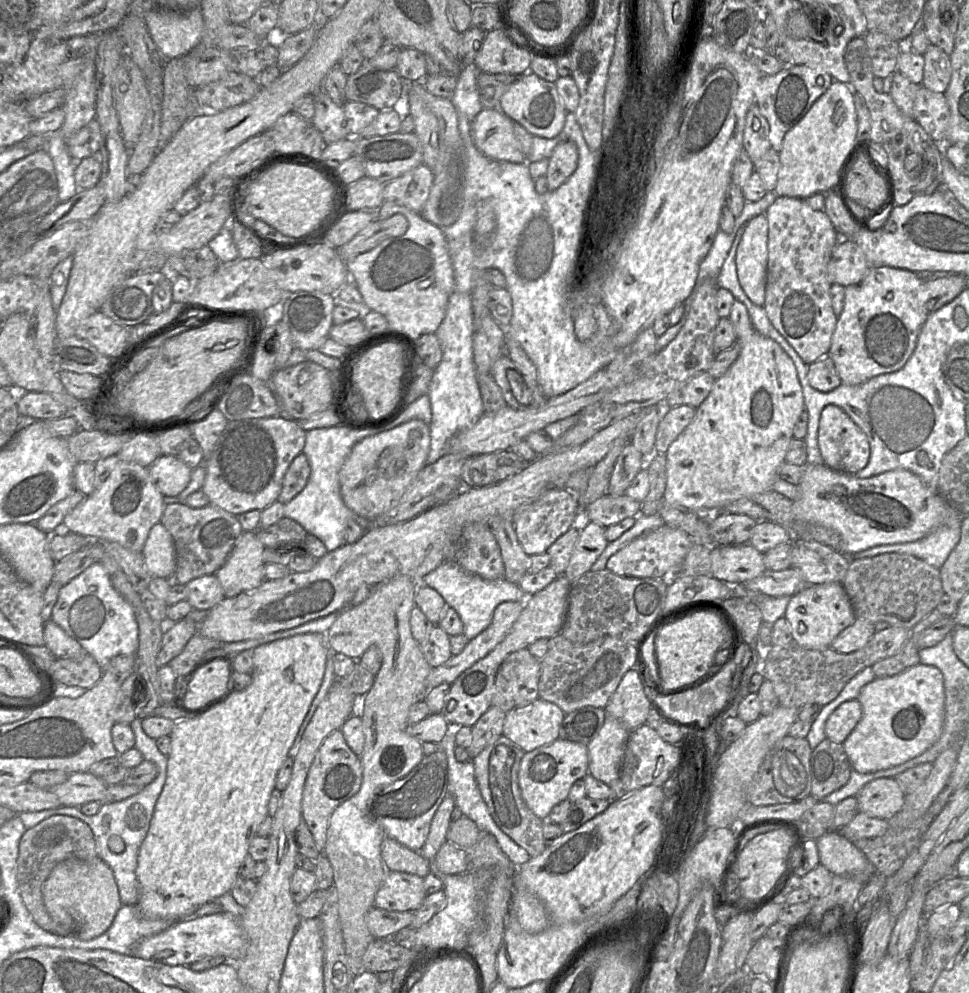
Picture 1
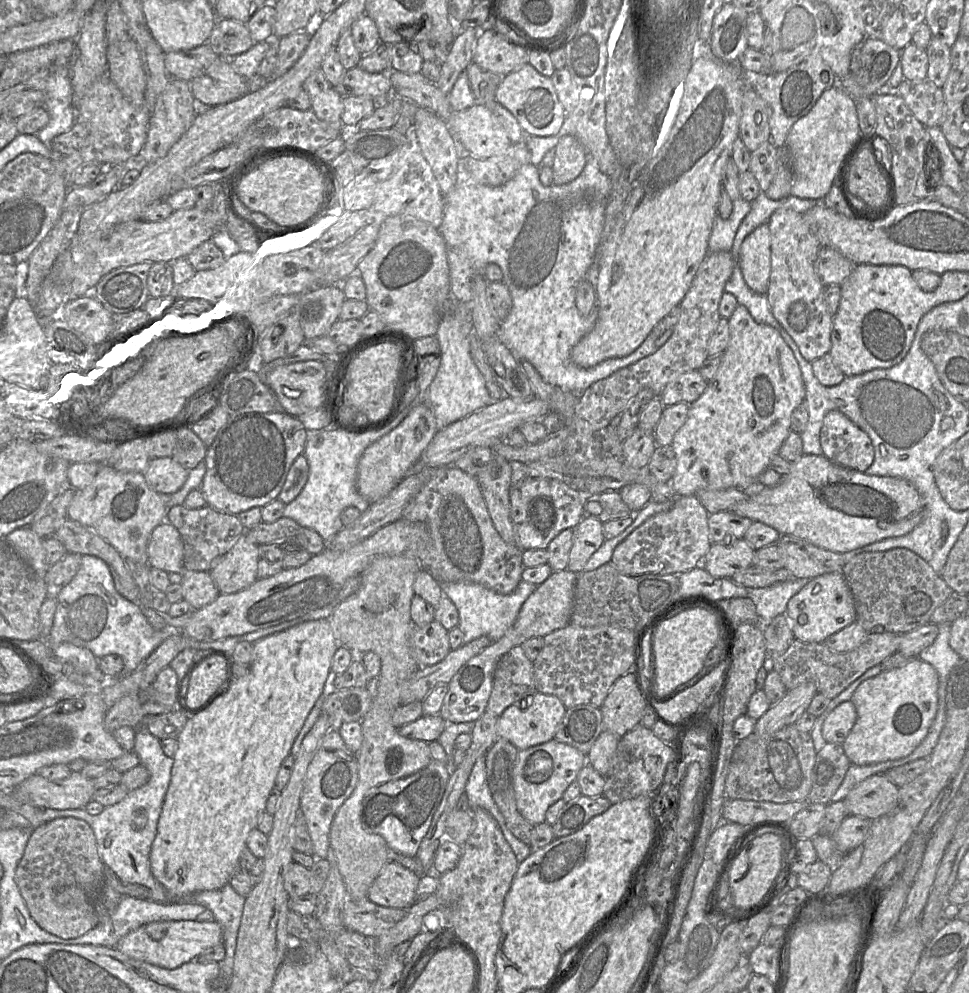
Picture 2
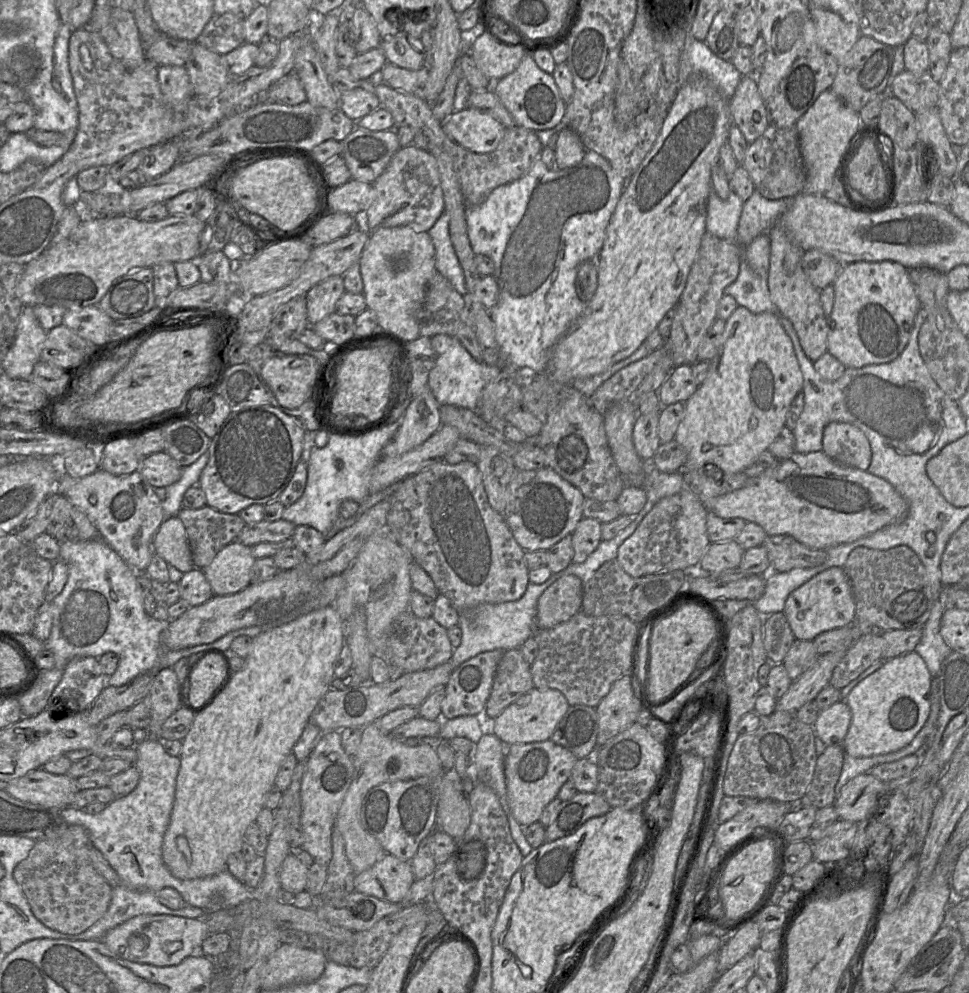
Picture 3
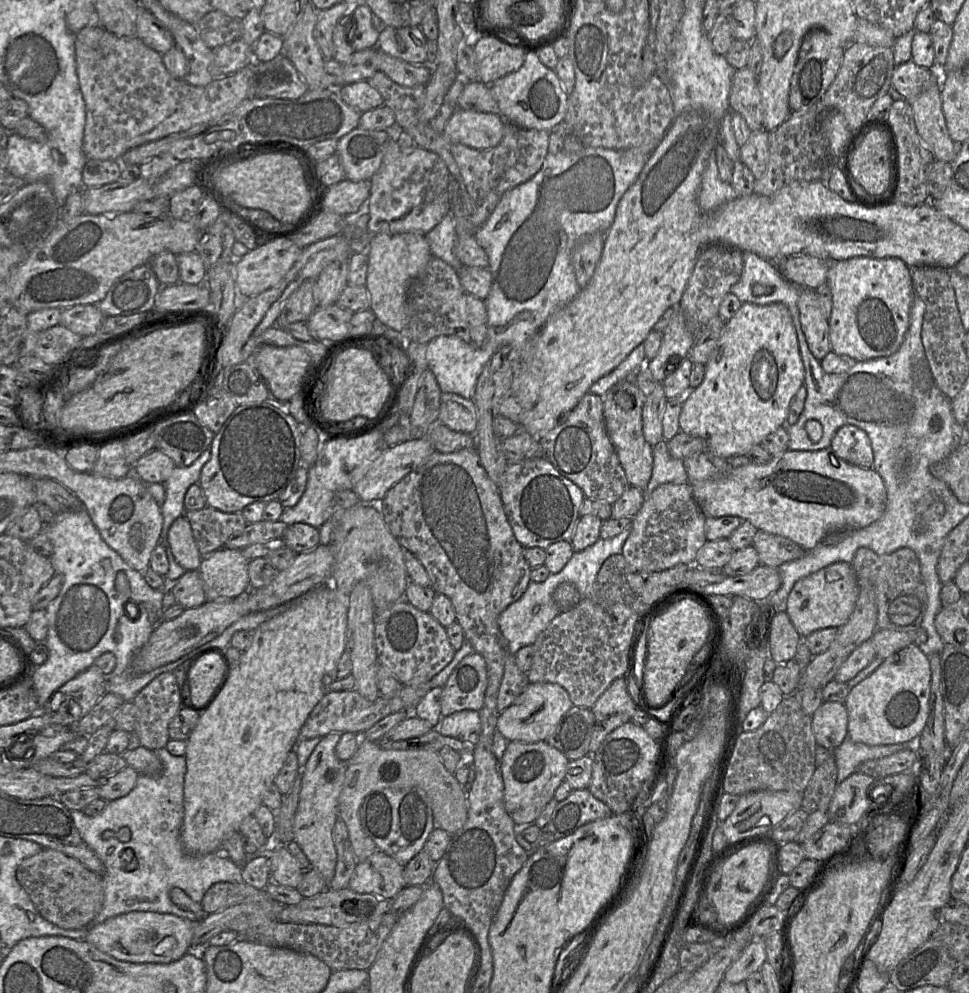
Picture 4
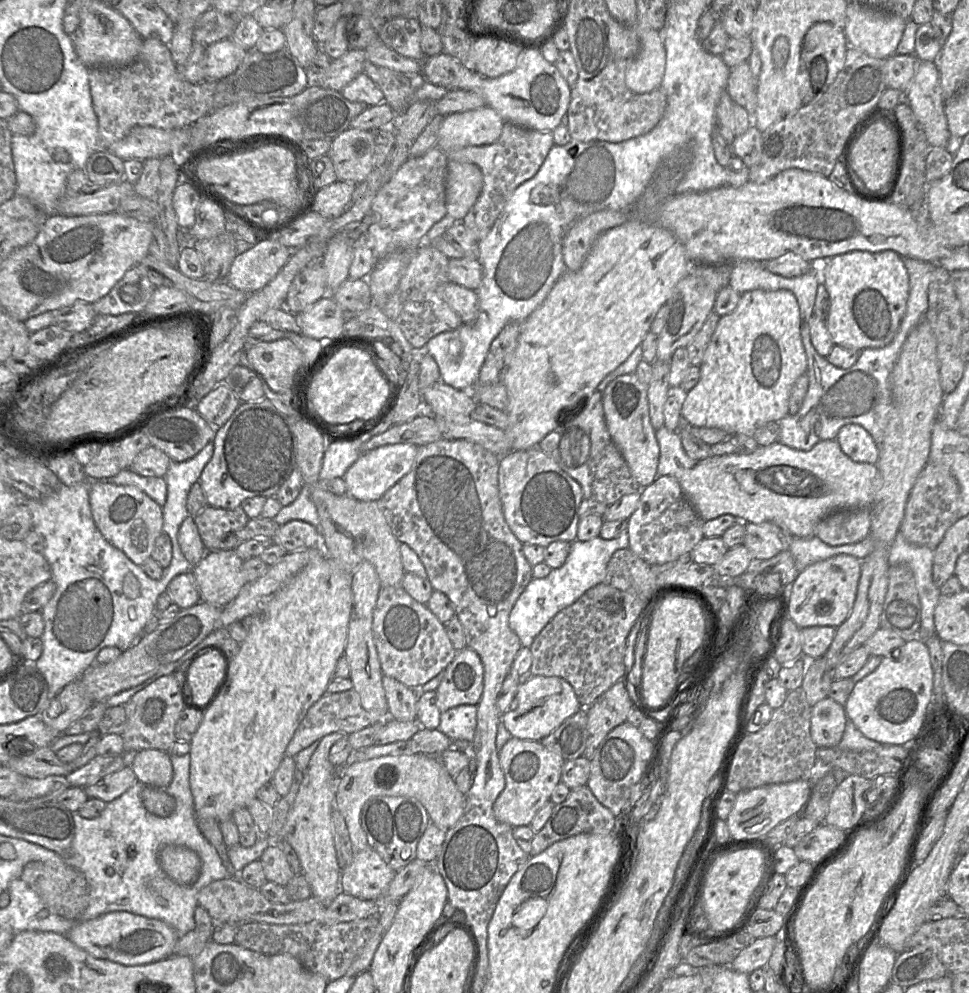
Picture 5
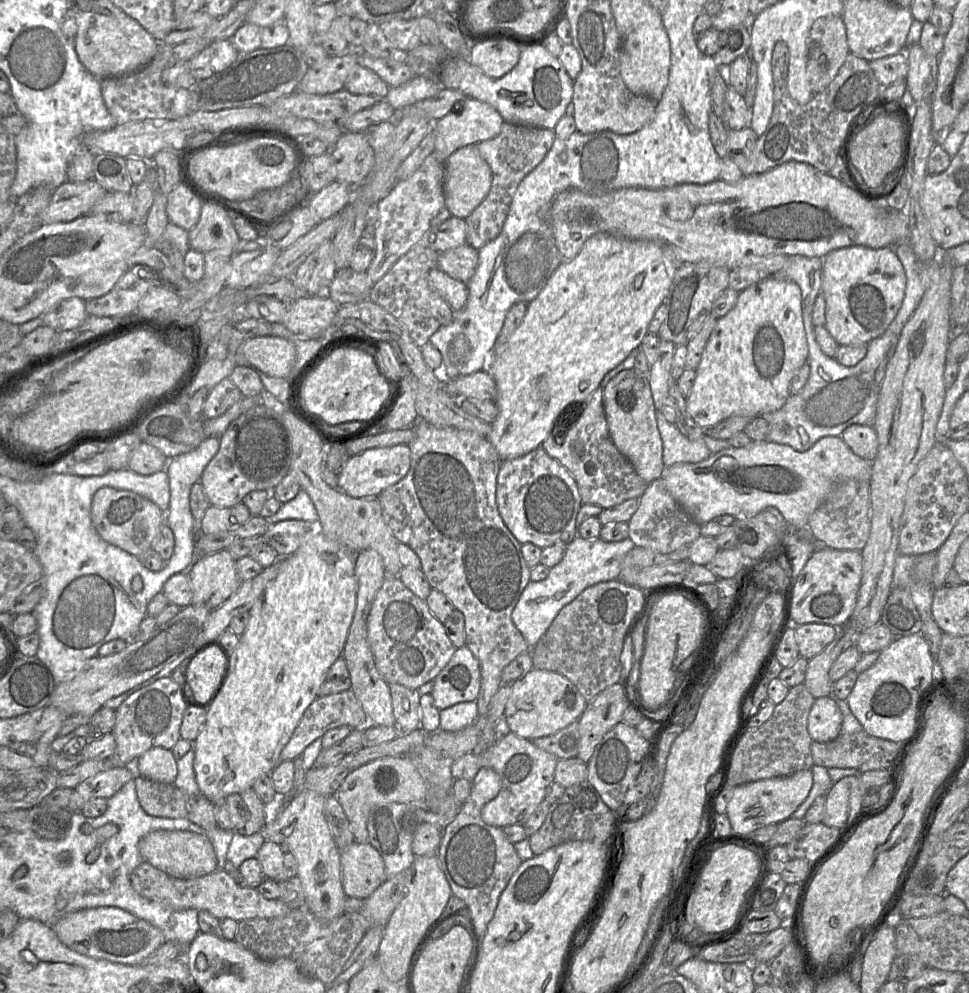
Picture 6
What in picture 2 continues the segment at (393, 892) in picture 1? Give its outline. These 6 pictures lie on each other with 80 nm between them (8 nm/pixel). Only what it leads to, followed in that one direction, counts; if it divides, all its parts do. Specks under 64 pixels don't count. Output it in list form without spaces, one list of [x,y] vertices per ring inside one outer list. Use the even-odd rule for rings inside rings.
[[[390,859],[368,891],[368,899],[377,905],[409,909],[417,900],[420,876]]]

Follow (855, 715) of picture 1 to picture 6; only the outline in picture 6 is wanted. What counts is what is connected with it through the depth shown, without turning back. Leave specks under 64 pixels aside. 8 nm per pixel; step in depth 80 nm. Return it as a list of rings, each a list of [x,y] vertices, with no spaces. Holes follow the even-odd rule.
[[[833,696],[814,700],[808,715],[808,733],[812,741],[826,743],[835,740],[841,733],[842,713]]]

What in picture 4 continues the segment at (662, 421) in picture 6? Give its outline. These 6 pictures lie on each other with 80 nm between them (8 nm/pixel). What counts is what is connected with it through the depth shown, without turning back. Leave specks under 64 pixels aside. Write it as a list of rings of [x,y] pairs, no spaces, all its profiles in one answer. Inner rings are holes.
[[[662,440],[653,447],[653,467],[651,478],[645,489],[644,498],[662,484],[687,484],[688,477],[683,460],[673,458],[667,448],[667,441]]]

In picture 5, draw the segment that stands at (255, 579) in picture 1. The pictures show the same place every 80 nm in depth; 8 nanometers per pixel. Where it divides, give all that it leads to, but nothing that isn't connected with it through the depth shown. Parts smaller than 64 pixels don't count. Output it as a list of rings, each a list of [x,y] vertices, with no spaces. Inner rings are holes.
[[[207,550],[199,563],[192,567],[200,599],[216,607],[225,607],[247,583],[243,560],[236,551]]]

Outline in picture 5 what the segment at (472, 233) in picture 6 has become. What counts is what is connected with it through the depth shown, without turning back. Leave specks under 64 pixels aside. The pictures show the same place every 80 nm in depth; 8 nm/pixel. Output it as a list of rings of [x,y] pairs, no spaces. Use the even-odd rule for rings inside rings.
[[[504,122],[501,135],[494,143],[460,147],[446,153],[449,161],[473,163],[482,172],[481,193],[461,221],[477,242],[488,235],[514,190],[536,174],[553,145],[551,131],[538,131]]]

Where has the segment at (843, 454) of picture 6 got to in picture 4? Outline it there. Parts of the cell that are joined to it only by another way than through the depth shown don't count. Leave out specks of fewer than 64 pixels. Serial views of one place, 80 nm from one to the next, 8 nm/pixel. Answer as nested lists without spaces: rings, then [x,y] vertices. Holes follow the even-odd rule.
[[[829,448],[818,451],[792,451],[787,450],[779,456],[773,456],[772,459],[763,465],[749,464],[732,469],[731,472],[724,478],[701,481],[691,485],[695,501],[705,517],[720,518],[724,516],[738,517],[742,521],[750,522],[757,530],[762,530],[768,534],[774,534],[786,537],[805,551],[815,548],[819,543],[822,543],[825,537],[829,534],[846,534],[847,531],[862,529],[879,520],[886,509],[887,492],[884,482],[880,475],[871,468],[862,468],[849,464],[848,462],[838,459],[834,456]]]

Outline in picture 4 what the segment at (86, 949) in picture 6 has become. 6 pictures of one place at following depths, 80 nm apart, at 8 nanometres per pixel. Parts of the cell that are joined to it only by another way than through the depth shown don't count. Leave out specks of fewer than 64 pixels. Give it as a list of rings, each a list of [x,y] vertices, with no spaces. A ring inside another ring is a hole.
[[[133,911],[94,926],[85,941],[119,961],[134,964],[171,963],[191,950],[194,925],[190,920],[172,914]]]

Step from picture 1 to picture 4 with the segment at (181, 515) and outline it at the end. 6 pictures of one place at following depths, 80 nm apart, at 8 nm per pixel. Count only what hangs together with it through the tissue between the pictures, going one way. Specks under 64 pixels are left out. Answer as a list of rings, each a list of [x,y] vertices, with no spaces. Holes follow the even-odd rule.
[[[205,506],[200,510],[185,511],[199,553],[202,557],[224,547],[235,532],[243,530],[247,521],[241,512],[224,513]]]

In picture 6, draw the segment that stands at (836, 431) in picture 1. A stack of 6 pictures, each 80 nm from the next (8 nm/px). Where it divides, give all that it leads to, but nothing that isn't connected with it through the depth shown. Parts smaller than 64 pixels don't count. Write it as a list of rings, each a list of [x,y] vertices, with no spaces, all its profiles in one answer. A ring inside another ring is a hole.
[[[852,424],[844,429],[842,440],[860,458],[871,462],[878,451],[878,438],[873,426]]]

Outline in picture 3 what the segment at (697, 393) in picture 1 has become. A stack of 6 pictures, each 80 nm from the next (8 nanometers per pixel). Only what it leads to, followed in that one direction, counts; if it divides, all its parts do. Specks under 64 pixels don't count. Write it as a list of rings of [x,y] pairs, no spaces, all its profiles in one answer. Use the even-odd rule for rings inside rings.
[[[681,365],[669,373],[657,391],[657,396],[662,407],[676,402],[685,403],[697,388],[692,375],[692,365]]]

